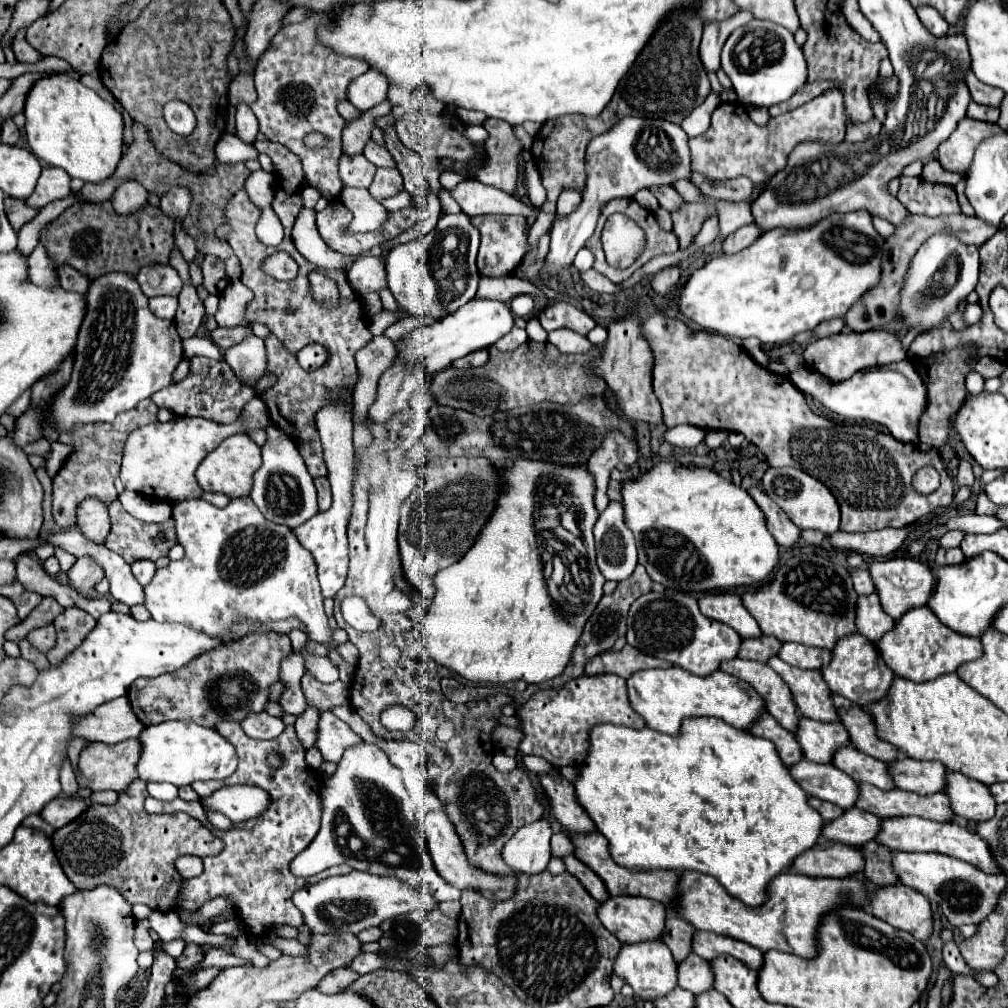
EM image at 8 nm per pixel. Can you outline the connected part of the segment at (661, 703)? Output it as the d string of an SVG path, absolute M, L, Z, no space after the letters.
M679 667L643 669L635 671L635 675L627 679L627 689L629 703L635 709L635 713L643 717L645 725L667 735L677 735L685 717L699 715L719 717L733 727L747 729L765 711L765 703L753 691L753 687L723 671L715 671L707 677L701 677Z

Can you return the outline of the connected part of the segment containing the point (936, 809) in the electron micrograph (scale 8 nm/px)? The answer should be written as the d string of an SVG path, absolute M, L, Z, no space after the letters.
M867 783L859 785L859 799L855 805L877 817L917 815L933 821L949 821L953 817L953 811L949 809L949 799L945 793L915 795L913 791L903 791L903 789L881 791Z

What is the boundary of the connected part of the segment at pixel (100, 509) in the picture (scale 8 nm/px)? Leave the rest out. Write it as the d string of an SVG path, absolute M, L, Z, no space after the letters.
M85 499L79 507L77 523L87 539L97 541L97 543L105 543L105 537L109 533L109 513L101 501Z

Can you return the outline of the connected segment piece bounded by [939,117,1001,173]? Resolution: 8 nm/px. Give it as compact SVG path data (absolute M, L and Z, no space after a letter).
M963 117L951 137L939 145L939 163L947 171L969 171L977 143L995 133L1001 133L1001 127L997 123Z

